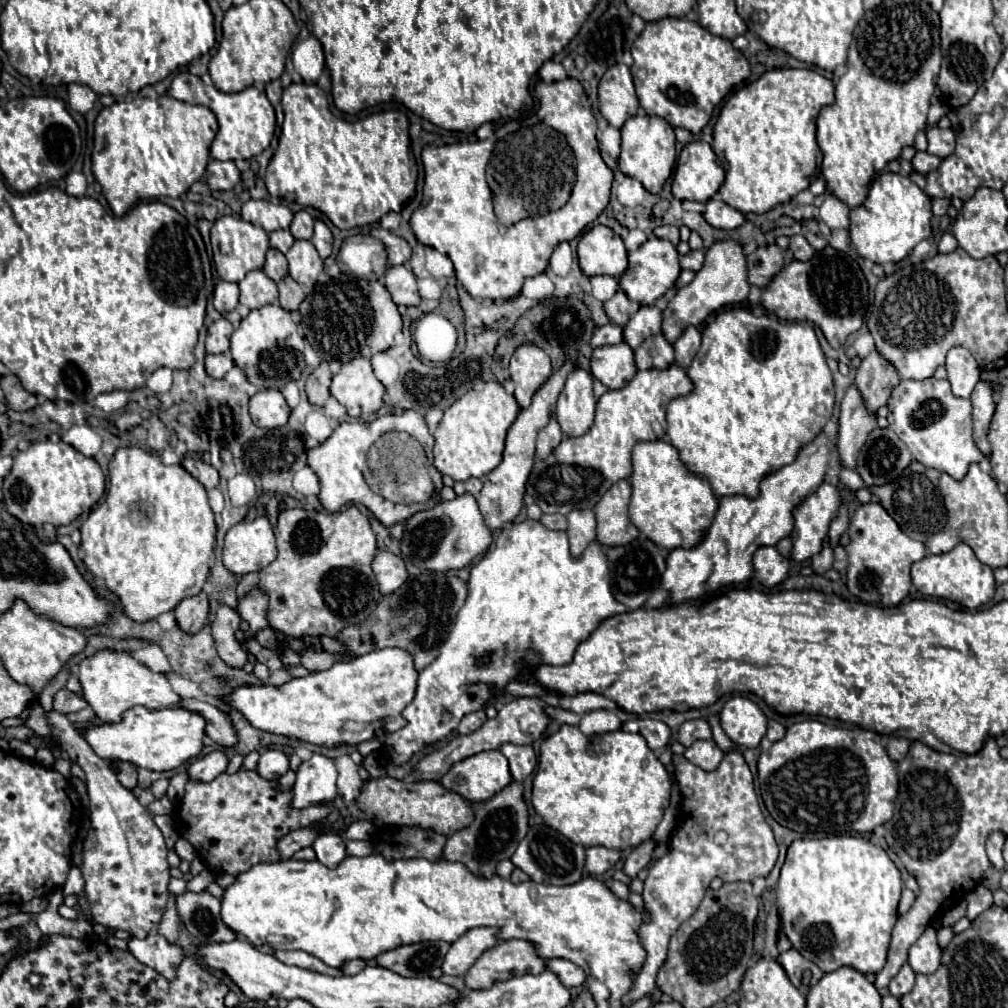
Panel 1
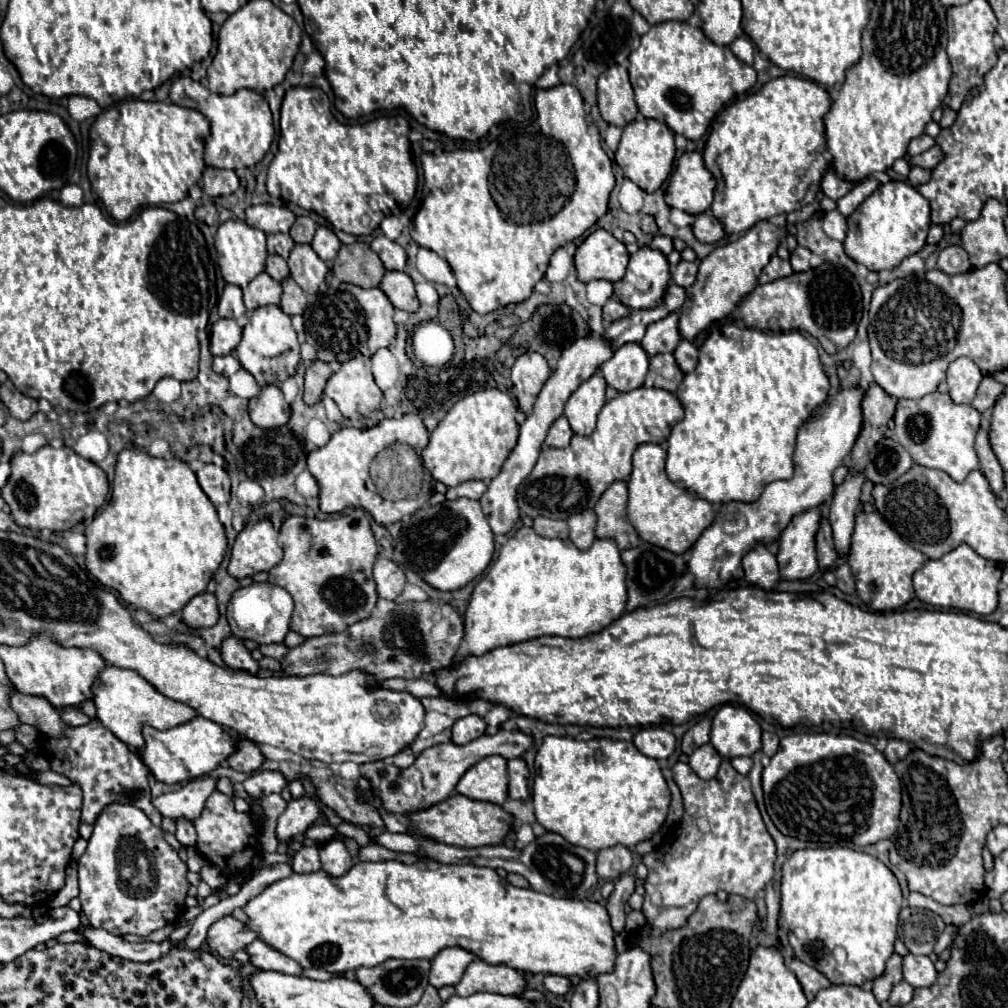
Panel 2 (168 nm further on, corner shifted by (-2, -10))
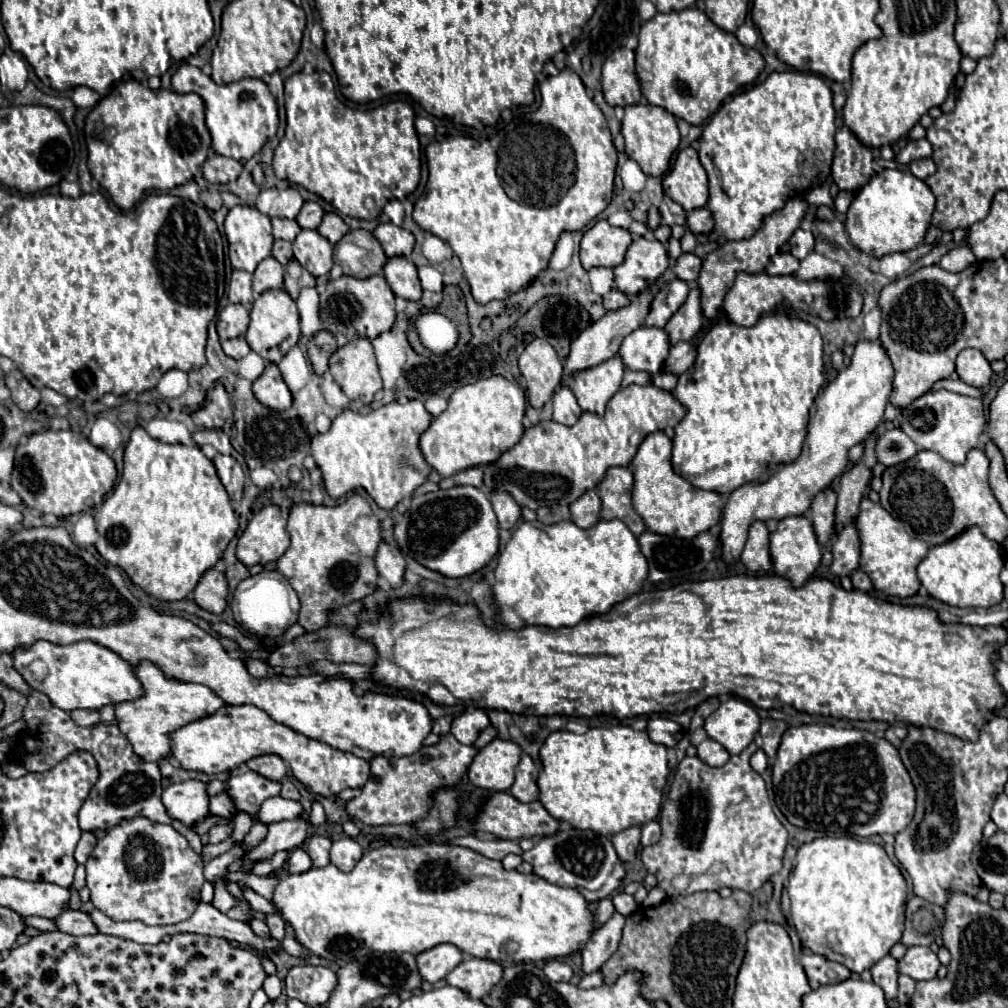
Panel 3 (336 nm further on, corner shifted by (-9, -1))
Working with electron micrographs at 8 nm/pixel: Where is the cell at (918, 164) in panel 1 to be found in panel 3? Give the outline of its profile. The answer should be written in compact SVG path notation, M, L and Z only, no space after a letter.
M918 159L918 161L910 163L910 171L912 171L914 177L926 179L928 175L932 175L936 171L936 165L934 165L932 159Z

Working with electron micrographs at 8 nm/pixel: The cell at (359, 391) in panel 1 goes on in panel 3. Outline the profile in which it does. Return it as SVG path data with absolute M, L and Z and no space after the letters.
M354 339L354 341L346 343L344 347L340 347L330 357L330 373L350 401L372 403L374 395L382 389L382 379L380 379L380 373L378 373L374 349L372 349L372 343L368 339Z

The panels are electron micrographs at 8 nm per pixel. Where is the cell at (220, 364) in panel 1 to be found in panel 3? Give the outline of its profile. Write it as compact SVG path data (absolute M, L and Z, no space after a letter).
M236 337L236 339L222 341L222 349L232 359L242 359L242 357L246 357L250 353L250 347L248 347L248 343L246 343L244 337Z

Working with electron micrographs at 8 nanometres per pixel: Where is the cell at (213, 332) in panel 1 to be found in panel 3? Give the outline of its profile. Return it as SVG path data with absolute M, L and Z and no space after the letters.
M226 305L216 321L216 329L220 339L234 339L234 337L242 337L248 329L248 321L250 321L250 311L244 305Z

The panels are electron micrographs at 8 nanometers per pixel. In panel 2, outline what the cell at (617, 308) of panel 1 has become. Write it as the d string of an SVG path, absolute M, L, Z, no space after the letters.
M615 296L609 298L603 306L603 320L607 320L607 322L615 322L619 318L625 318L627 314L629 314L629 308L623 306Z

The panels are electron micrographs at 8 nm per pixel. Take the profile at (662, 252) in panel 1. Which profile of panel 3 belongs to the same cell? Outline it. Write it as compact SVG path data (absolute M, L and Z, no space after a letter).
M636 239L622 265L614 267L614 281L628 297L644 293L668 269L668 251L656 239Z

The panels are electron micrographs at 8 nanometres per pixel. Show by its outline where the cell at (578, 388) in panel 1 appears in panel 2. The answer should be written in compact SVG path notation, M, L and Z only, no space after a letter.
M595 372L589 380L585 380L567 400L565 418L569 420L575 434L589 436L595 430L597 414L605 404L607 382L601 372Z

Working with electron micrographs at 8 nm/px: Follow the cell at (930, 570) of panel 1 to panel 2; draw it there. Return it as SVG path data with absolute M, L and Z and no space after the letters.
M961 544L939 560L927 560L923 568L913 574L913 588L917 598L931 606L973 614L991 614L997 608L997 584L1001 574L1003 570L997 562L983 558L971 546Z

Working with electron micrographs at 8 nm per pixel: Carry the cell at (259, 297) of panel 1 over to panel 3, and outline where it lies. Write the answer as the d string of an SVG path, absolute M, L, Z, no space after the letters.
M274 257L264 259L252 275L252 285L258 295L270 289L284 289L284 267Z

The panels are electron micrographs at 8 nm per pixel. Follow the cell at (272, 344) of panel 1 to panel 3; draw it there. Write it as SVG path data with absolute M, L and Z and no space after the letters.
M272 289L260 295L254 301L250 311L250 327L246 331L246 341L254 353L258 353L268 363L280 363L282 357L298 343L300 339L300 319L296 301L284 289Z

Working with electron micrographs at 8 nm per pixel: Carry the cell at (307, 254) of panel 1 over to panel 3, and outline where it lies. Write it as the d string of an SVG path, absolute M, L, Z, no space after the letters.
M302 229L300 235L292 243L296 261L314 277L322 277L330 273L334 265L334 247L318 233L310 229Z

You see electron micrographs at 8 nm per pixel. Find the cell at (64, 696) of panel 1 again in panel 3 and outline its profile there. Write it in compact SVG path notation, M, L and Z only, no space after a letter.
M74 709L74 711L70 711L70 715L82 727L92 727L100 721L98 711L94 711L94 709Z

